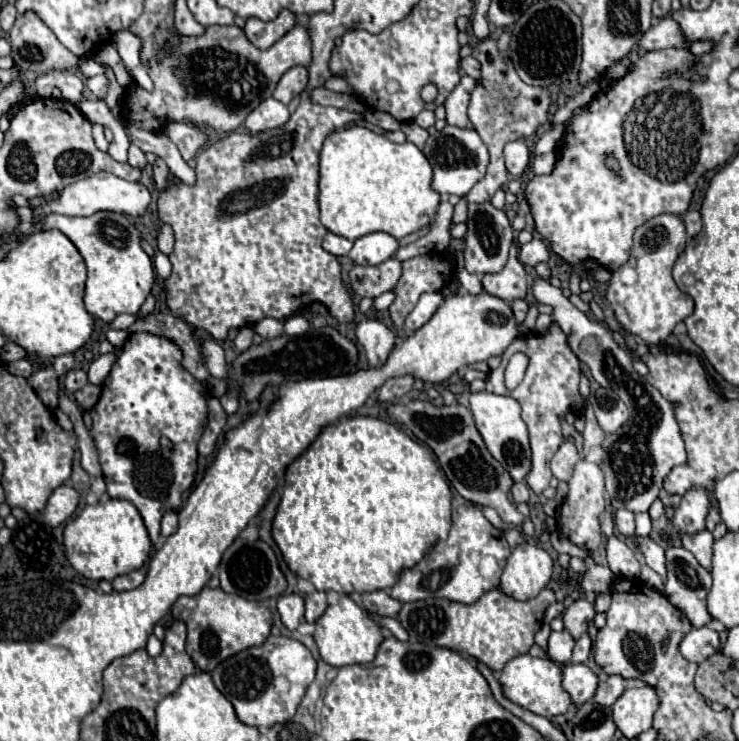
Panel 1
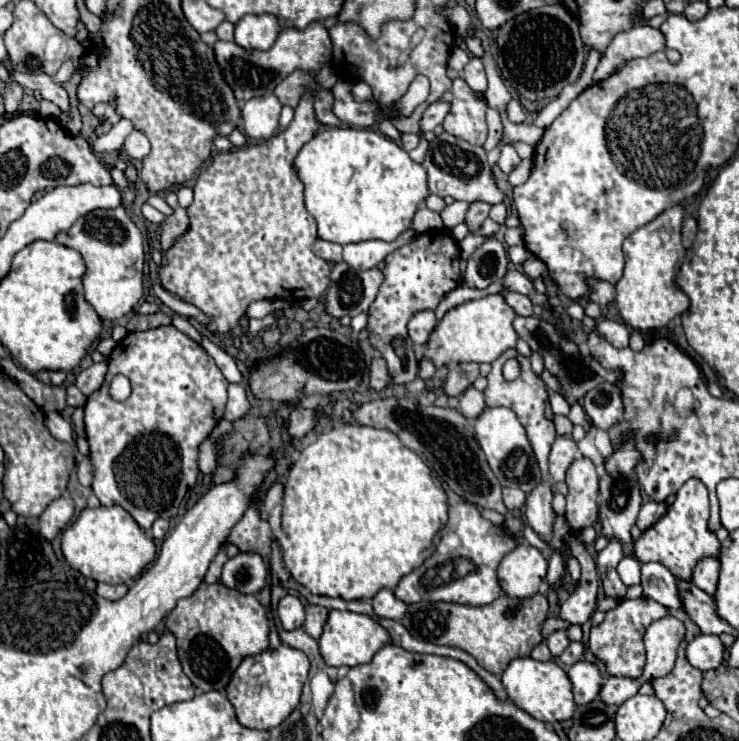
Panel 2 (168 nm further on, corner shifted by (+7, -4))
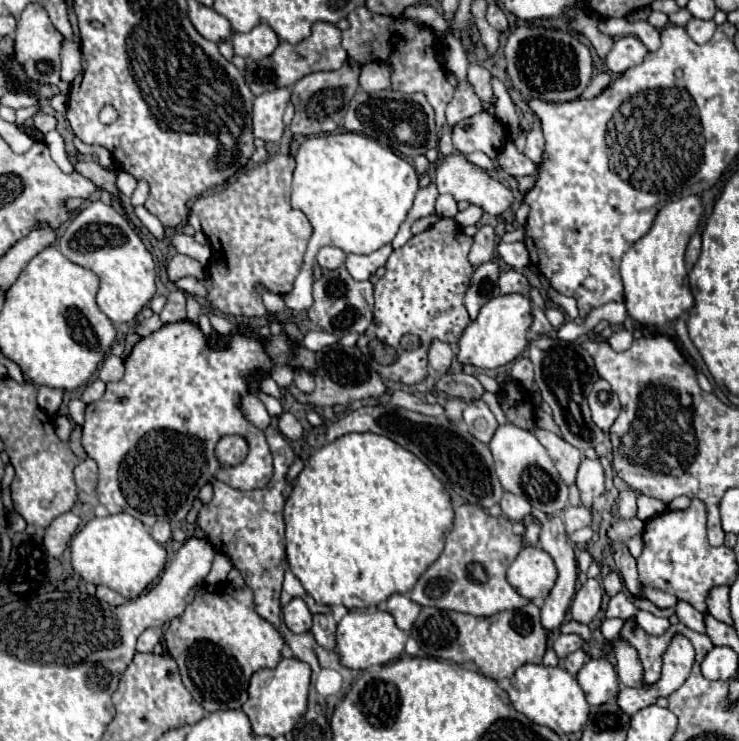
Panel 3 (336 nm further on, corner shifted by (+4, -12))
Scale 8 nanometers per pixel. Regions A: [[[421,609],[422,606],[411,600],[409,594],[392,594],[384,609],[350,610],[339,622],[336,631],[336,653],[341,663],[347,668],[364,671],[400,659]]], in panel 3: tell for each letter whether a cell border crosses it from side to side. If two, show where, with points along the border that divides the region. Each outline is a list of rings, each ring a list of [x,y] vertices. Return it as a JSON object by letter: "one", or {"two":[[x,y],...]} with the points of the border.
{"A":{"two":[[384,610],[388,611],[394,621],[403,630],[408,632]]}}

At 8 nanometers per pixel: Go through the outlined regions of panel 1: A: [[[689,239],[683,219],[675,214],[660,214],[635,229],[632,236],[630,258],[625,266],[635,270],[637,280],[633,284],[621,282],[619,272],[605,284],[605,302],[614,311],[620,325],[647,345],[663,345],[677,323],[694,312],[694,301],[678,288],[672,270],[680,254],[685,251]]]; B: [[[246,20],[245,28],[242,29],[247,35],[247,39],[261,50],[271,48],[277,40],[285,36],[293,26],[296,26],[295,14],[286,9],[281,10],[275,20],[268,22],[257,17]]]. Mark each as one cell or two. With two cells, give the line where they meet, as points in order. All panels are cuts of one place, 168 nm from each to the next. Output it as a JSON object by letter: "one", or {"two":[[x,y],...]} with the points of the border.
{"A":"one","B":"one"}

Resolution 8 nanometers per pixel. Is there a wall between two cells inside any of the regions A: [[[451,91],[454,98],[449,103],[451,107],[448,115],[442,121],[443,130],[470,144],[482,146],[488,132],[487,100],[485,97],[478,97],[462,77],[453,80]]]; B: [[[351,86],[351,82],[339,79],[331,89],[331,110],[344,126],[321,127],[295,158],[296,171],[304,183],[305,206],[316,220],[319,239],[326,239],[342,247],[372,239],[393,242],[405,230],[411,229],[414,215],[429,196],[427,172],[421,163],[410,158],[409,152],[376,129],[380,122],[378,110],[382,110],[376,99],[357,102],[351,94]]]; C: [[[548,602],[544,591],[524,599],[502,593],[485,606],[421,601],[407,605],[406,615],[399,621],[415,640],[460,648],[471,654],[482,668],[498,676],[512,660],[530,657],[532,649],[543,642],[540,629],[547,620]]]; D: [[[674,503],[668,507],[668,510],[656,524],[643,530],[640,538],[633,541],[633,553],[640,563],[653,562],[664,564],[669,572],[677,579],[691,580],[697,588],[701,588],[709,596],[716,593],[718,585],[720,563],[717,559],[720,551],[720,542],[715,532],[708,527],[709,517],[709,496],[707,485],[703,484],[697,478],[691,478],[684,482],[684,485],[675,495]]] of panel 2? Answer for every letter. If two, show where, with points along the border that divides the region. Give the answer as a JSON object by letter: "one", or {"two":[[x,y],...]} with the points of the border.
{"A":"one","B":{"two":[[344,126],[372,126],[375,128]]},"C":"one","D":{"two":[[716,557],[705,555],[701,558],[694,565],[690,576],[691,579]]}}

